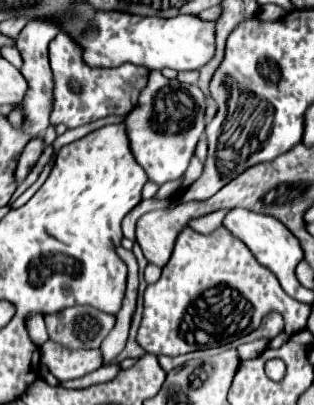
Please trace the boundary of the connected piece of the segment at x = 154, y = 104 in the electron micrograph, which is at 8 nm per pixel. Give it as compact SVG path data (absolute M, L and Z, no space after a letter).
M160 73L148 77L148 87L142 89L138 105L126 117L130 149L136 161L156 185L178 179L188 169L190 157L204 133L204 95L194 85L166 79Z

